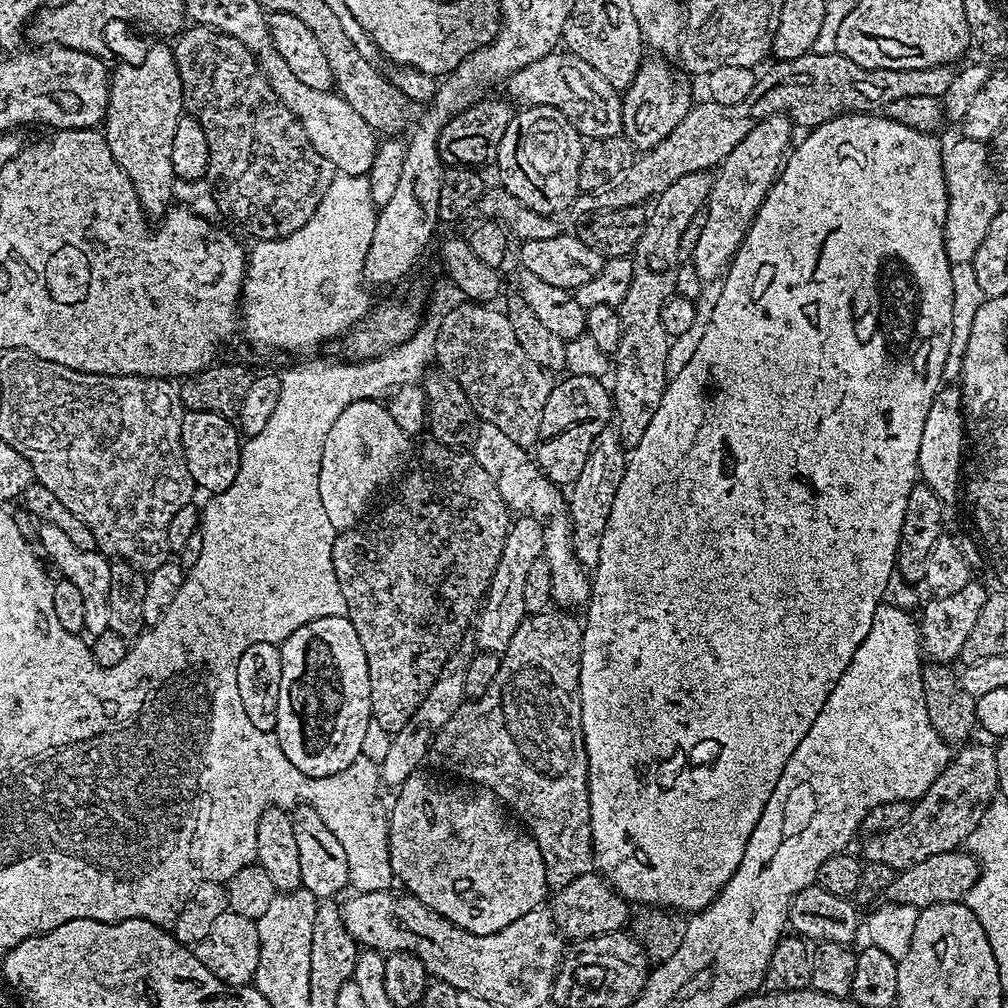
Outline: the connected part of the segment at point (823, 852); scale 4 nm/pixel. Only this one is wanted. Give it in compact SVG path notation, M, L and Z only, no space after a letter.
M881 602L876 608L870 634L862 638L862 646L858 646L850 666L846 666L830 698L826 698L826 706L822 706L818 718L814 718L814 726L806 730L806 738L802 738L798 750L790 754L778 786L774 786L774 794L770 794L762 818L758 818L758 826L754 826L754 834L750 834L750 842L746 842L746 854L742 854L736 875L721 891L724 900L732 900L732 912L740 912L740 908L752 908L752 912L756 912L752 924L760 928L764 944L776 944L781 939L783 928L788 924L792 897L817 883L822 862L849 847L852 835L860 832L862 818L866 818L874 806L882 806L882 802L919 800L948 765L949 745L930 722L924 697L917 617L888 603Z

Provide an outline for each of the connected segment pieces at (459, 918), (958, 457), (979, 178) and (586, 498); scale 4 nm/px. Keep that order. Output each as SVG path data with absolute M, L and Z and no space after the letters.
M415 774L406 778L404 784L399 786L398 791L395 793L397 794L396 801L392 804L392 816L390 814L387 817L389 862L392 867L392 874L397 881L400 882L401 880L405 884L403 887L411 895L418 897L426 907L434 910L439 916L446 918L452 924L456 924L462 930L473 932L479 936L494 934L498 930L510 926L510 922L522 918L522 914L530 914L530 910L539 908L545 903L550 892L546 882L546 866L542 862L542 854L538 850L534 838L528 835L527 831L513 819L509 809L489 788L481 788L471 782L452 783L456 784L443 784L442 781L435 780L432 776Z
M941 387L934 402L930 406L930 414L926 414L926 426L922 426L922 446L918 446L918 476L934 495L941 498L959 493L962 488L962 465L966 459L966 433L964 430L964 413L959 387Z
M957 138L952 145L945 147L942 152L944 164L944 182L948 191L948 209L944 223L944 250L948 263L971 264L982 238L986 238L986 230L990 230L988 219L988 202L1002 202L1000 192L988 169L990 152L978 140Z
M604 428L602 434L598 434L585 460L584 469L578 474L575 484L571 485L570 499L567 503L572 528L573 554L585 570L595 570L598 566L598 558L602 554L602 534L606 530L606 522L614 506L614 494L618 494L618 486L624 474L620 470L620 457L625 454L616 428Z

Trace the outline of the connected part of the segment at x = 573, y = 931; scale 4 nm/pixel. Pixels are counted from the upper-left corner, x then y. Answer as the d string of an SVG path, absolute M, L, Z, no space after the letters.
M595 871L582 874L582 878L574 878L570 886L555 889L550 896L552 920L560 935L569 941L589 940L595 936L605 936L611 932L619 932L629 923L629 901L625 900L603 876Z

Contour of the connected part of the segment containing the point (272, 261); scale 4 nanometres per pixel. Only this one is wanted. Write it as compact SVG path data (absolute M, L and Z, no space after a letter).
M336 174L333 181L330 182L329 189L322 194L321 204L314 212L304 226L294 234L289 236L278 236L275 238L260 238L255 241L256 244L246 256L246 267L244 269L244 291L242 293L242 303L240 305L239 315L242 317L242 328L248 331L248 336L256 344L261 344L264 348L285 348L288 352L296 352L299 348L312 348L315 344L320 344L323 340L332 340L343 337L352 325L363 320L370 311L368 296L364 293L364 263L366 254L370 250L370 242L374 238L374 226L376 225L376 213L378 207L371 200L370 182L367 175L365 176L346 176Z

